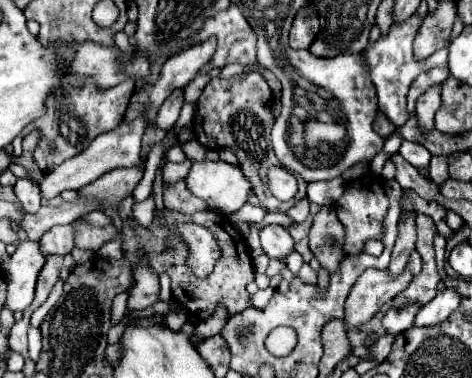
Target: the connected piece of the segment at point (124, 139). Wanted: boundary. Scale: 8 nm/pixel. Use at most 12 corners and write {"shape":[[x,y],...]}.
{"shape":[[140,112],[96,136],[40,182],[42,198],[80,190],[138,164],[148,128]]}

